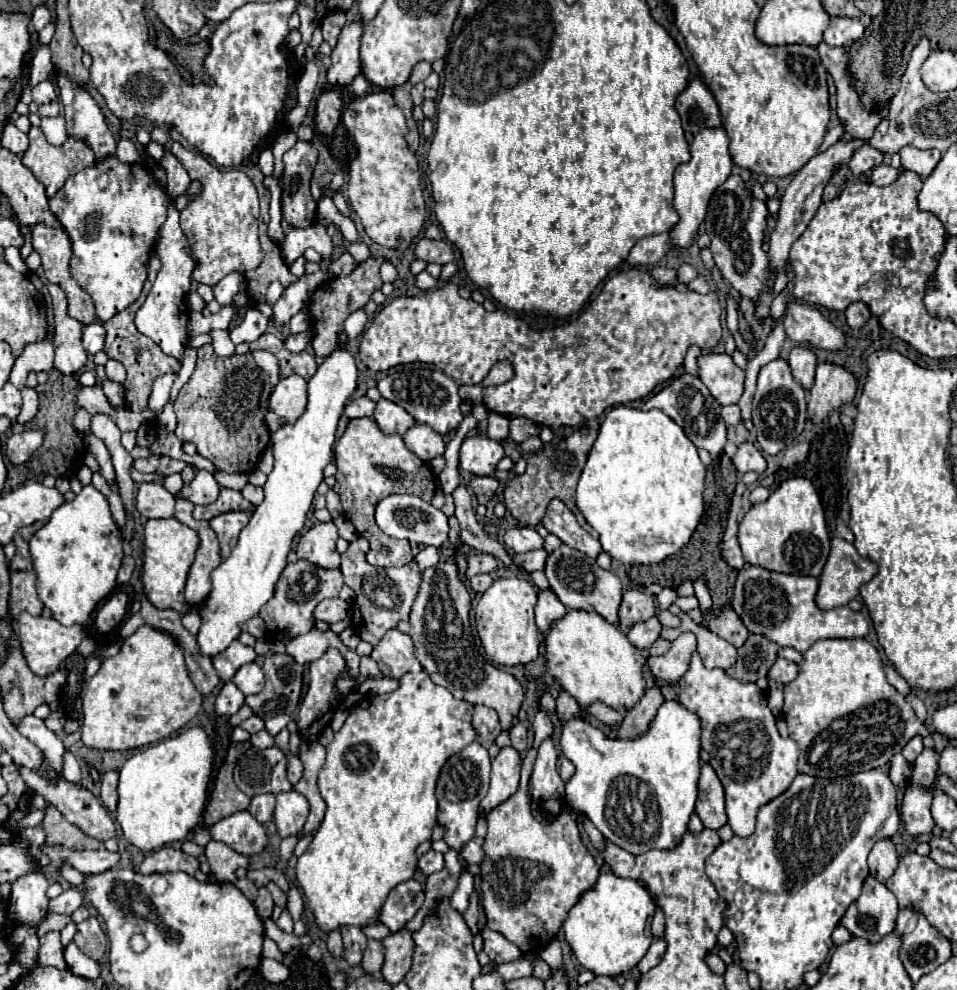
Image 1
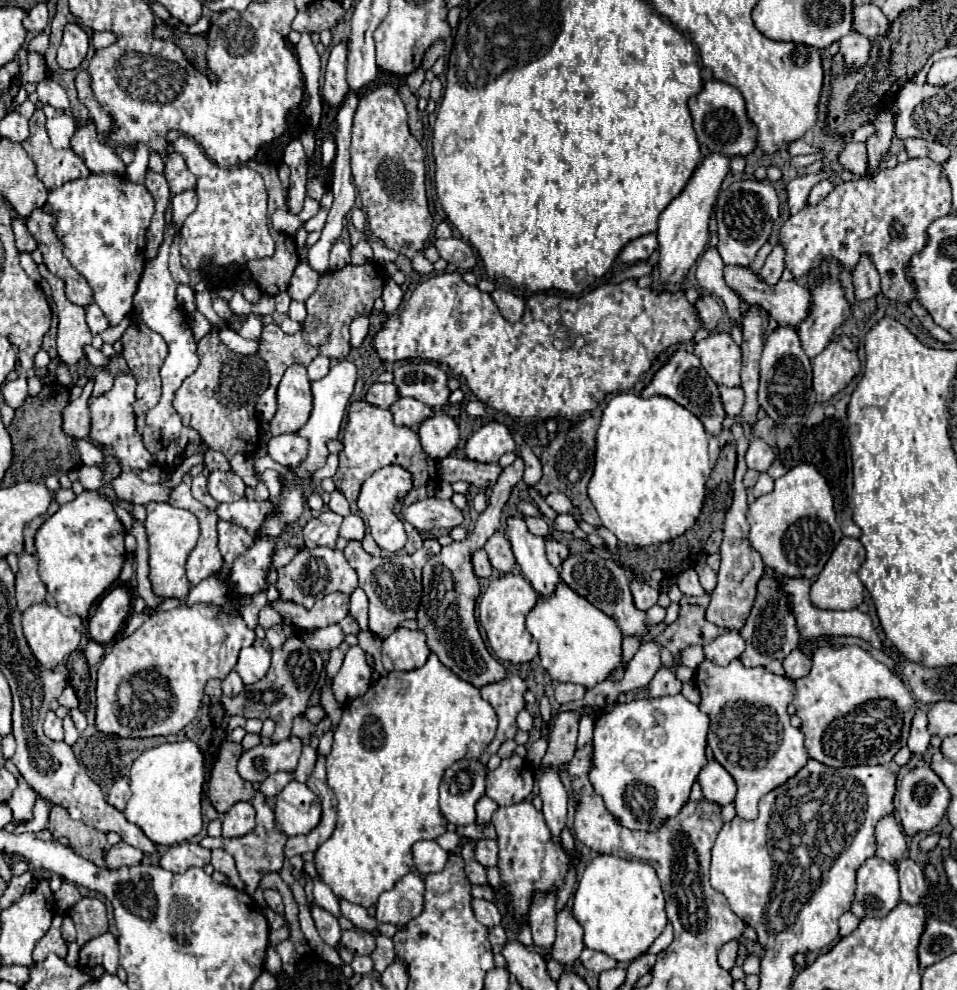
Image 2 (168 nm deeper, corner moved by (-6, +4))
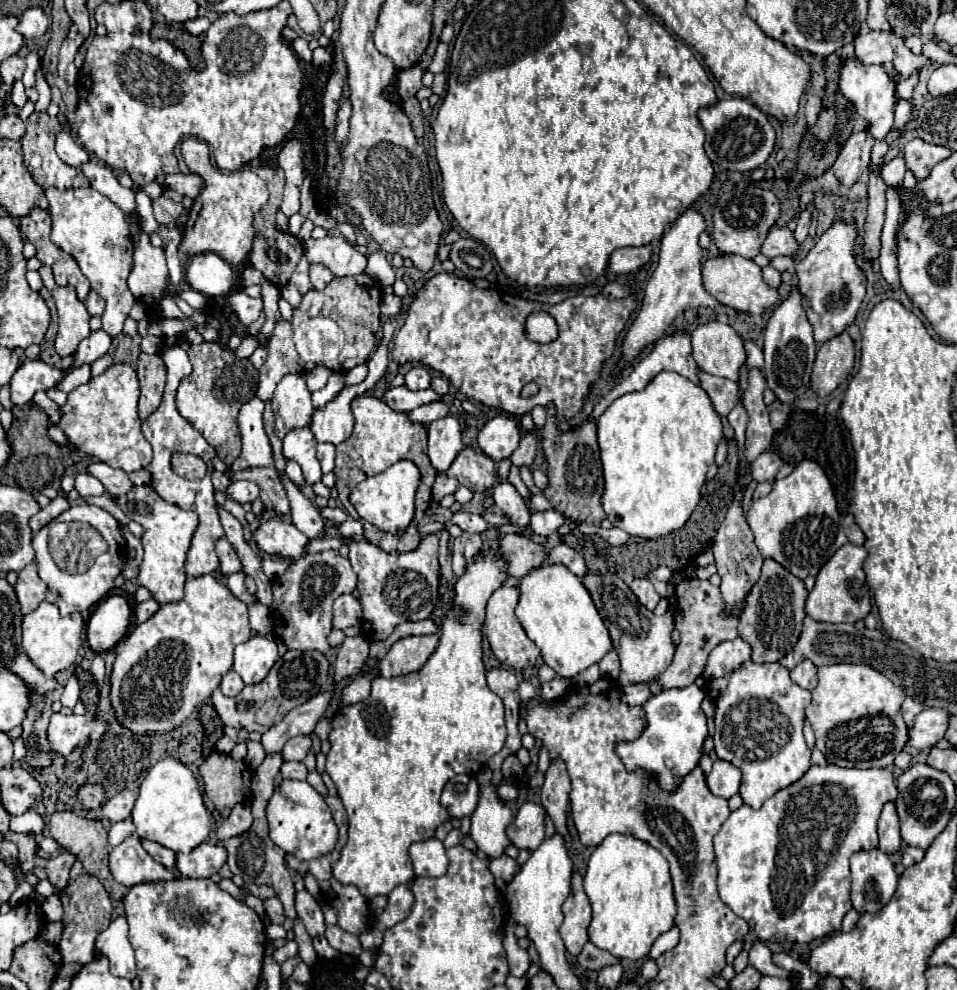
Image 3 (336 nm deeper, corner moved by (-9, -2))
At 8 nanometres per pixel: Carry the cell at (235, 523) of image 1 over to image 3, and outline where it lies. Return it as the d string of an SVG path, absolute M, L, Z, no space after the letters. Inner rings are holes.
M221 538L219 542L215 542L215 552L217 552L217 558L219 558L221 574L229 576L229 574L241 570L241 562L239 562L233 546L227 542L227 538Z

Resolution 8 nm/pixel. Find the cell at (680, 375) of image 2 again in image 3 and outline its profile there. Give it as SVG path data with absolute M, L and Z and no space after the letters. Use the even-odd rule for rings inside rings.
M675 332L675 334L669 334L669 336L665 336L663 340L659 340L659 342L655 344L653 352L651 352L647 358L643 358L643 360L633 368L633 372L631 372L627 378L623 378L619 384L615 384L613 390L607 392L607 394L597 402L597 406L595 406L593 412L587 416L587 420L597 420L597 418L605 412L605 408L607 408L615 398L619 398L619 396L623 396L623 394L627 394L627 392L643 390L643 388L647 386L647 382L649 382L657 372L663 372L663 370L677 372L677 374L689 378L691 382L699 384L699 378L697 378L697 364L695 364L693 356L691 356L691 334L689 334L689 332Z

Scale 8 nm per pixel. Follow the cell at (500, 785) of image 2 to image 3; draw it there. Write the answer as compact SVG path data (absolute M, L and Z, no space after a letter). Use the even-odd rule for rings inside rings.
M501 782L501 786L497 788L497 794L503 802L507 800L515 800L519 796L519 788L515 784L507 784L507 782Z

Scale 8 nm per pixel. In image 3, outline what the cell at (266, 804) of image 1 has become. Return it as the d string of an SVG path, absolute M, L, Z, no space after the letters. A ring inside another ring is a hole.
M283 762L281 766L281 776L283 778L295 778L295 780L305 780L307 778L307 768L303 762Z

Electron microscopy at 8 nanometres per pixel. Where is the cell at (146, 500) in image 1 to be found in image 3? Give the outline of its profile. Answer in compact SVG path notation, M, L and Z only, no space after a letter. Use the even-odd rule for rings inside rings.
M93 462L93 464L89 464L87 466L87 472L91 476L95 476L105 486L105 490L109 494L113 494L113 496L123 496L133 486L131 480L129 480L129 476L123 470L111 468L105 462Z

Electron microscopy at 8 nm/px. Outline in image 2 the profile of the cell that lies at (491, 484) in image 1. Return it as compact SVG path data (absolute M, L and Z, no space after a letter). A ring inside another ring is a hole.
M444 458L439 462L439 477L450 484L464 480L477 488L487 489L496 484L500 472L500 464L480 464L458 458Z

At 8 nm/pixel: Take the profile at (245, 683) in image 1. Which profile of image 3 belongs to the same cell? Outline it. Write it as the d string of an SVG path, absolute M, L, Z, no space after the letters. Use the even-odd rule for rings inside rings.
M255 634L235 648L233 670L243 678L245 684L257 684L267 676L277 658L279 652L273 636Z

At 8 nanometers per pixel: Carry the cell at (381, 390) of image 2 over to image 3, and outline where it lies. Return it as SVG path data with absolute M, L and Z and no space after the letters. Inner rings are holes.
M399 386L399 388L391 388L385 392L383 400L395 410L395 412L411 412L413 408L421 406L421 404L429 404L429 402L435 402L439 400L441 396L427 388L427 390L407 390L407 386Z

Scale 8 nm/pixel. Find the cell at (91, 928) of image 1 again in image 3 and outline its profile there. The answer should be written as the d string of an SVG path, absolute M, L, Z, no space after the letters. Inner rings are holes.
M81 874L73 882L69 882L61 892L61 902L65 906L63 916L63 938L59 942L59 950L63 962L87 964L95 958L95 938L109 926L111 922L111 900L105 886L93 874Z

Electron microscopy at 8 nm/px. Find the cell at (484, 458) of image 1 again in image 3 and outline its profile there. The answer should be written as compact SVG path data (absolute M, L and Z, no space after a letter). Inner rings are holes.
M497 414L495 418L487 420L485 426L479 430L479 448L493 458L495 462L509 458L519 446L521 430L519 424L505 414Z

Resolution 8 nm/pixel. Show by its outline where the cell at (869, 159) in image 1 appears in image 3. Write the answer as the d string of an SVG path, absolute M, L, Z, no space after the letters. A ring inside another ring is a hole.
M851 134L851 138L843 144L843 150L833 164L833 172L843 186L851 186L861 178L869 164L873 144L875 138L871 134Z

